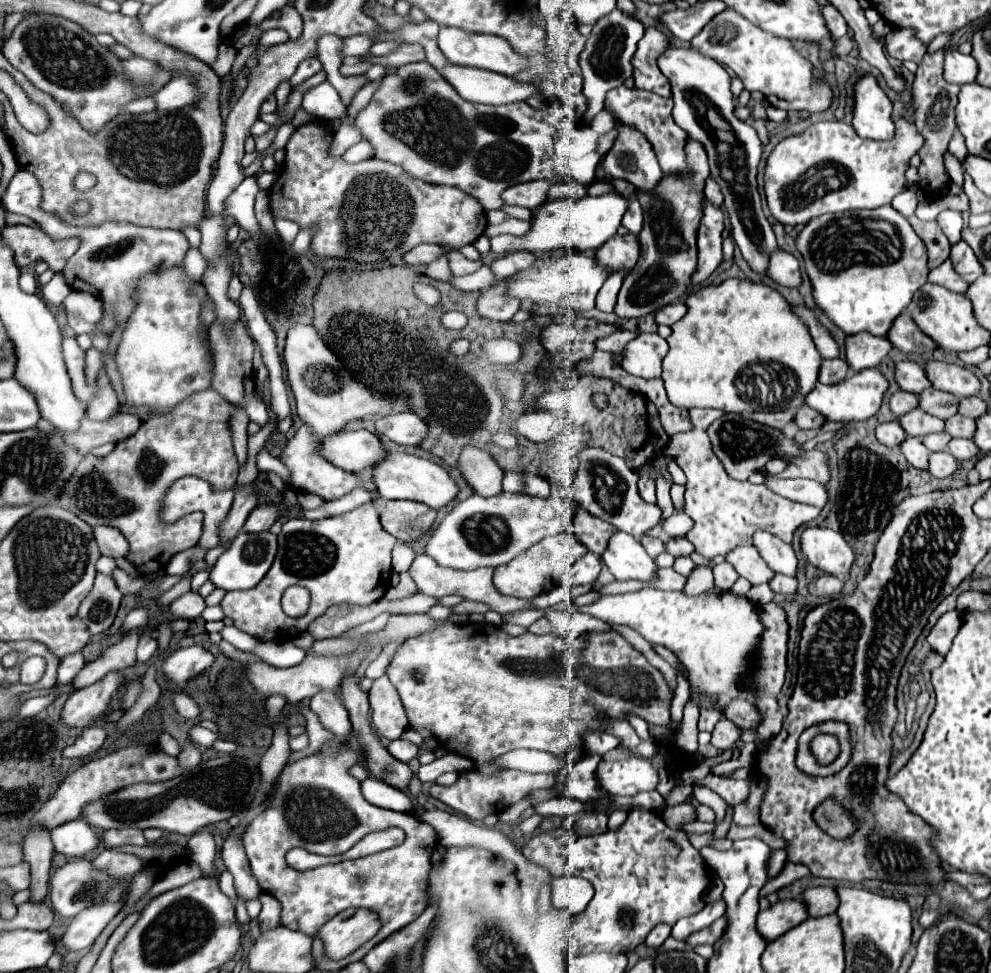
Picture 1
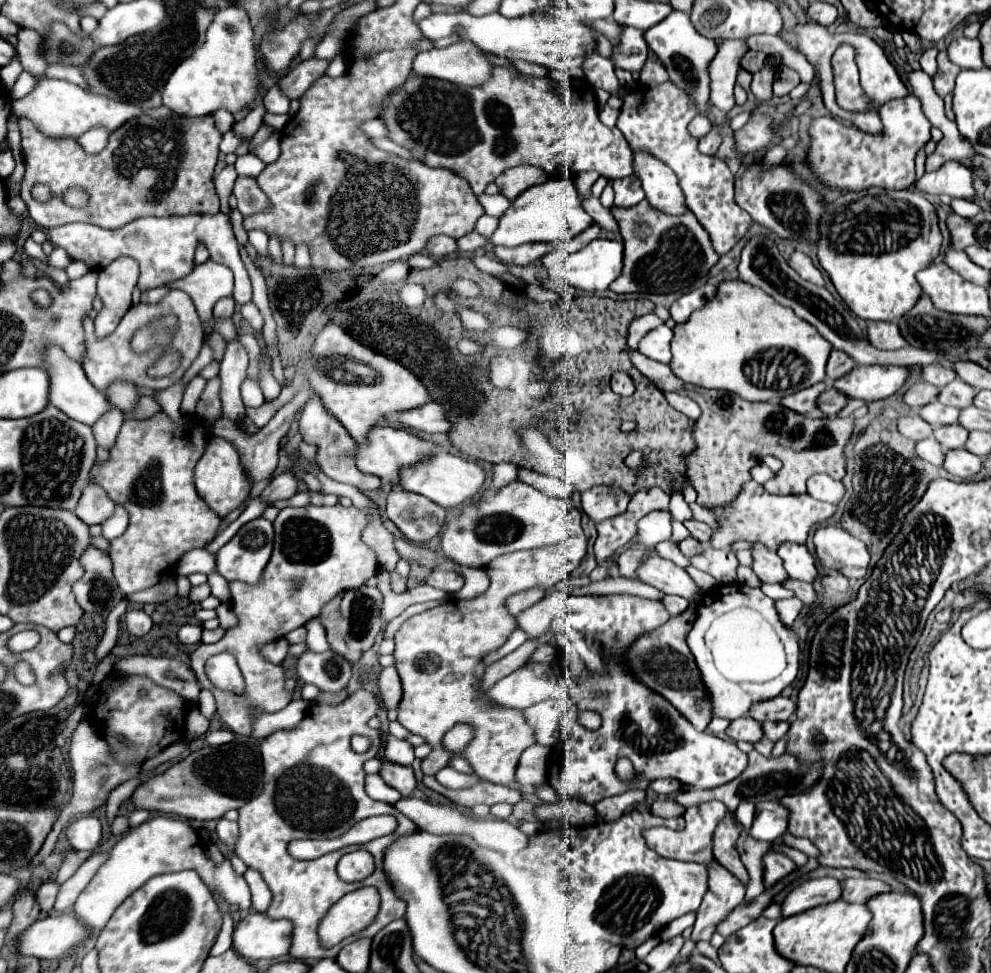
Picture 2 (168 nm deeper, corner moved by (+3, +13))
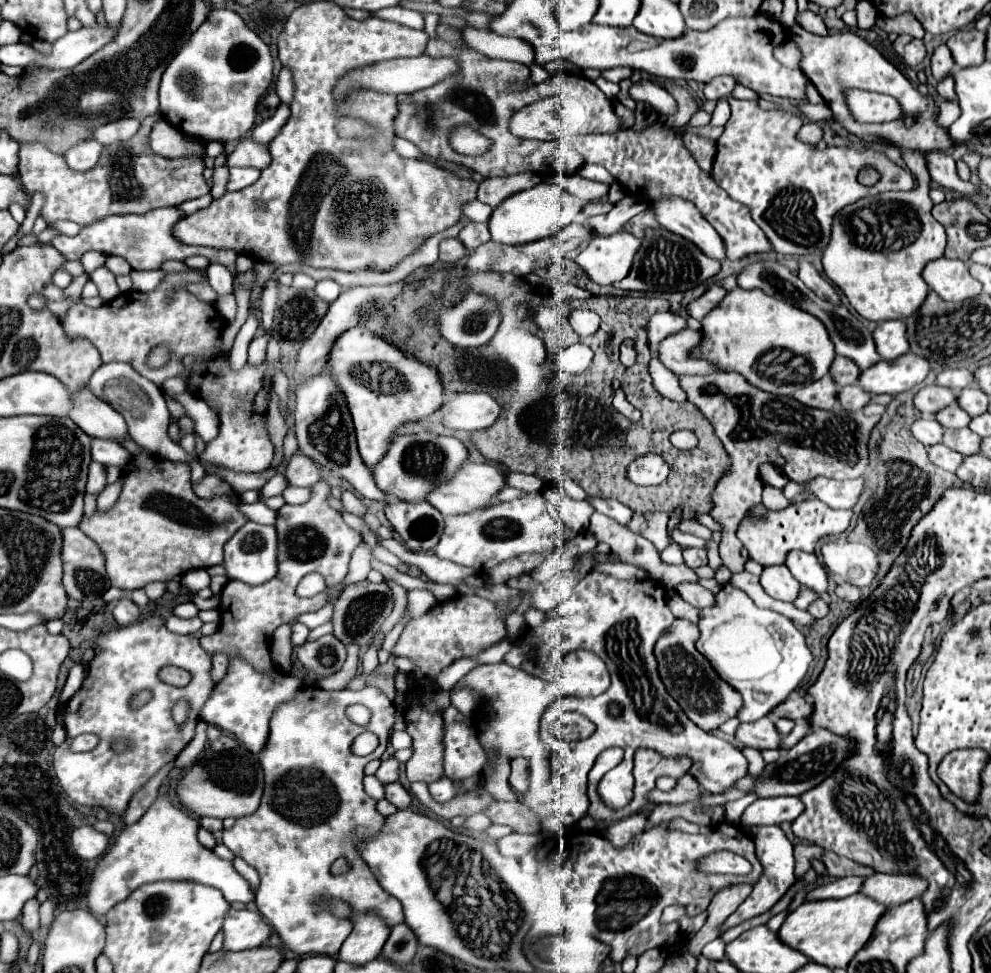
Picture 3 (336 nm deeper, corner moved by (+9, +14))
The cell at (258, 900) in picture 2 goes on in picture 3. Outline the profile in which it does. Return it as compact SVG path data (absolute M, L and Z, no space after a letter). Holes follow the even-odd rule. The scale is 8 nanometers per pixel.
M234 858L234 868L238 870L238 874L242 874L248 882L250 882L250 886L256 890L258 888L258 884L260 884L260 878L258 878L258 872L250 866L250 864L246 864L242 858Z

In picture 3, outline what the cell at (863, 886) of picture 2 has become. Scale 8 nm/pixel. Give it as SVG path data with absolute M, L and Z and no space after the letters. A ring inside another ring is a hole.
M872 874L866 878L862 892L886 906L900 906L926 892L928 882L916 874Z

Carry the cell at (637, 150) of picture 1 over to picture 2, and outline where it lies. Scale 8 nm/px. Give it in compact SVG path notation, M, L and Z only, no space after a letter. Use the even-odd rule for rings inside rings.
M632 151L632 155L634 155L632 163L634 177L640 179L650 205L670 215L684 213L686 211L684 195L676 175L664 163L652 159L652 155L640 155L640 151Z

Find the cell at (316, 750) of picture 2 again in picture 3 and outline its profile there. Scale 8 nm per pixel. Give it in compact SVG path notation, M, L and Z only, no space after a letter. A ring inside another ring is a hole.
M304 686L296 694L294 700L280 704L272 714L268 744L258 754L262 770L264 770L264 780L266 780L260 808L250 816L238 818L230 830L224 830L224 844L236 856L244 858L250 866L254 866L258 870L260 886L256 892L256 906L262 912L262 916L280 934L284 946L292 952L296 952L296 948L324 948L324 952L296 952L296 954L336 956L334 950L340 950L342 942L348 938L348 934L352 930L352 922L336 918L328 910L316 912L312 902L314 902L314 898L318 898L322 894L340 898L356 910L378 910L378 914L382 914L382 918L386 918L388 926L396 926L396 924L404 922L402 904L394 896L386 894L386 890L382 890L382 886L378 884L378 880L374 878L374 874L370 872L366 862L354 850L354 846L358 842L376 834L384 824L384 818L376 810L376 800L364 792L362 778L364 778L364 766L370 760L380 758L380 754L384 754L388 736L390 736L390 730L394 724L394 714L396 714L394 704L386 698L384 692L380 692L378 688L372 688L372 686L366 686L364 690L358 690L358 692L356 690L330 692L330 690L322 690L318 686ZM350 704L368 706L372 710L372 722L368 726L356 726L354 722L350 722L344 714L346 706L350 706ZM356 728L358 728L358 734L374 732L380 738L380 744L372 752L372 756L360 758L360 756L352 754L350 746L352 746L354 738L348 738L348 736L352 736L356 732ZM340 856L344 856L348 860L350 870L346 874L334 876L334 874L330 874L330 866Z

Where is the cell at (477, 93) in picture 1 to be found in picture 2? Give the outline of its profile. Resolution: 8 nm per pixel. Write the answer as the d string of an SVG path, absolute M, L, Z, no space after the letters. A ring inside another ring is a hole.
M458 41L444 49L418 53L412 71L420 77L436 77L456 85L478 87L492 77L494 65L470 41Z

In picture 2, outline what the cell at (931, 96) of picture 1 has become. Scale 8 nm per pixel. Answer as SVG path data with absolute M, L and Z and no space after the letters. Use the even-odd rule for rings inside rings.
M942 49L942 51L938 53L938 71L936 71L936 75L932 77L934 89L936 89L936 93L938 93L940 97L944 97L944 95L948 95L948 93L954 91L954 79L956 79L958 73L960 73L960 67L954 65L954 63L948 59L946 51Z

